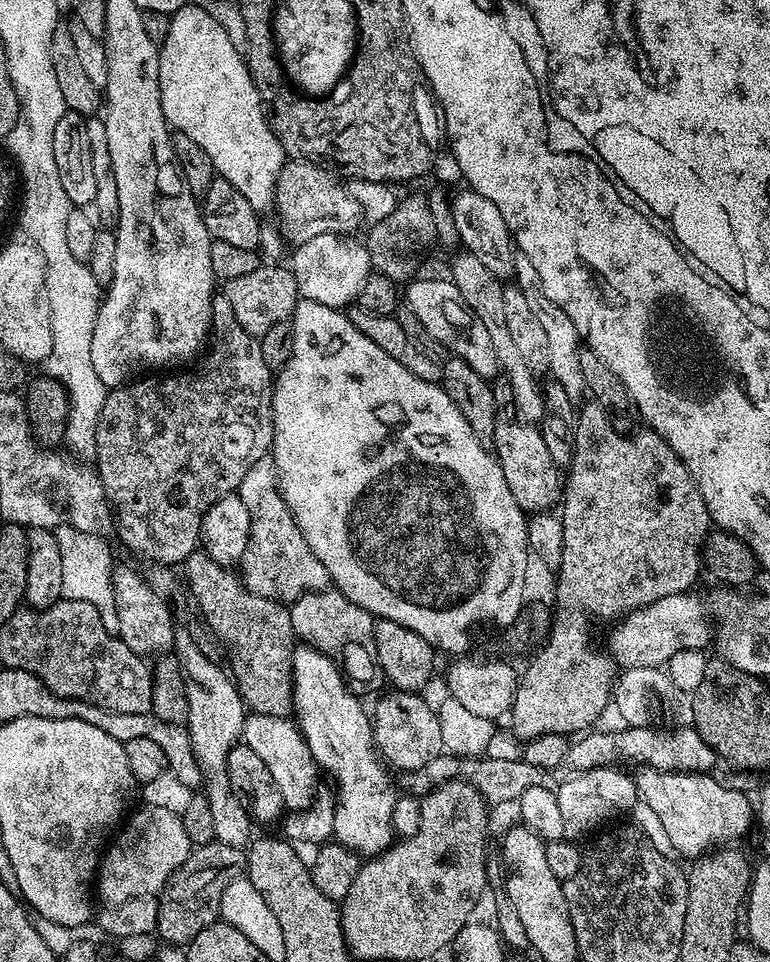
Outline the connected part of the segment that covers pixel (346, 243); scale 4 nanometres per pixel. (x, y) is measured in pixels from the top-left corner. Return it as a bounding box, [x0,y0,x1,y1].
[290,234,374,309]

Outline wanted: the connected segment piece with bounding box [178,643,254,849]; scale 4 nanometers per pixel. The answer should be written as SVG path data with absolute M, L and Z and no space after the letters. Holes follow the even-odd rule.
M192 644L179 645L178 659L186 673L188 684L188 719L186 731L206 779L202 784L203 795L210 802L210 815L214 818L215 843L243 849L253 839L254 821L248 814L245 801L239 800L232 791L232 783L226 774L226 758L235 744L241 743L244 735L246 709L235 683L229 673L219 668L202 653L196 652ZM193 680L193 681L192 681ZM196 683L196 684L194 684Z

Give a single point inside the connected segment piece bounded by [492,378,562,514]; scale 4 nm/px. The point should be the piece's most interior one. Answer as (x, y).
(534, 478)

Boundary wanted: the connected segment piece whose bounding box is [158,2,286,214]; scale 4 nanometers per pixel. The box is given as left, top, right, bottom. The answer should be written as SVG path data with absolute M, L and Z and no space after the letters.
M192 2L184 3L178 11L171 13L170 34L159 45L158 86L162 98L162 114L169 129L186 134L198 142L210 157L215 175L229 180L242 193L242 198L261 214L273 207L276 199L276 179L284 169L286 157L284 147L268 124L264 103L256 89L256 80L248 69L248 60L234 50L230 37L219 20L208 8L199 8Z

